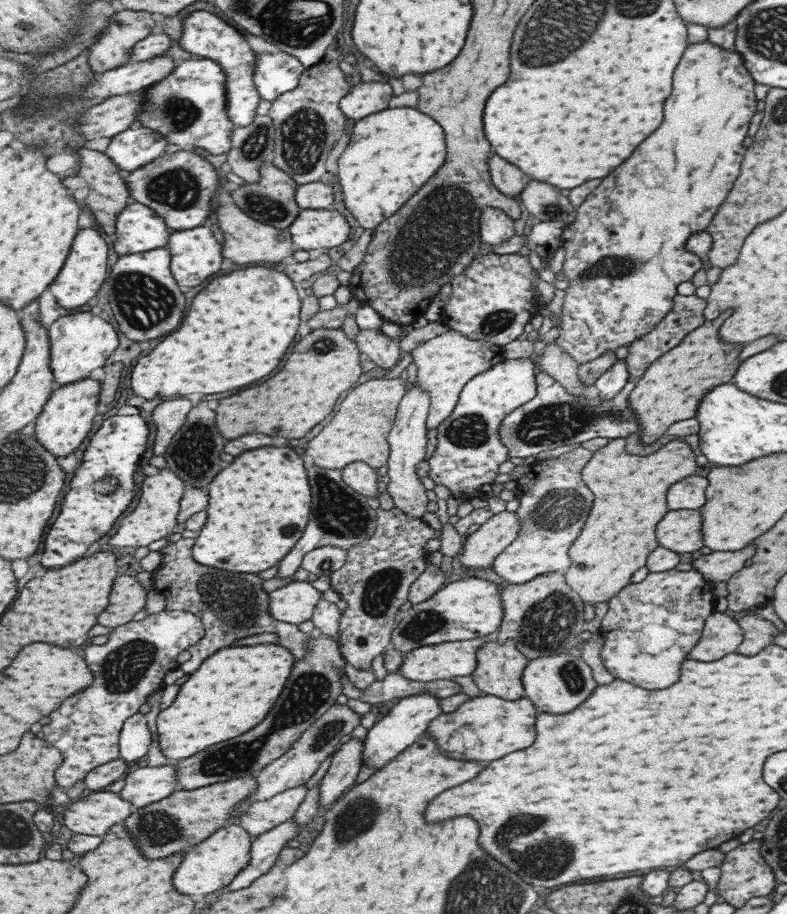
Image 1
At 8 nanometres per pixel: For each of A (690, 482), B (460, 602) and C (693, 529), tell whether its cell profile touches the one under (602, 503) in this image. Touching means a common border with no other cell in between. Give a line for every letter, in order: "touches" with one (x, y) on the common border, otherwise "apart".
A: touches (674, 483)
B: apart
C: touches (655, 528)

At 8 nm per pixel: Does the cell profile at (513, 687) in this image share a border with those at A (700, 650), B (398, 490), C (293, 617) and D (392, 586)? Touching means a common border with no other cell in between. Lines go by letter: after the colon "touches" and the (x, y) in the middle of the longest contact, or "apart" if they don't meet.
A: apart
B: apart
C: apart
D: apart

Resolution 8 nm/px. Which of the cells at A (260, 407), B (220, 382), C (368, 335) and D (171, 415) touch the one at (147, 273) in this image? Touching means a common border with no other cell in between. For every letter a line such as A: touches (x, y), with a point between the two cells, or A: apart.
A: apart
B: touches (177, 329)
C: apart
D: apart

